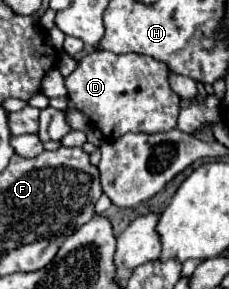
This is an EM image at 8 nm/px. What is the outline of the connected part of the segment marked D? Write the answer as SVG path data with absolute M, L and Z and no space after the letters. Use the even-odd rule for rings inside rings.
M96 49L78 61L76 71L66 77L66 87L68 87L68 97L70 97L72 107L88 115L92 125L100 129L106 139L116 139L128 131L160 133L160 131L170 131L176 127L176 119L180 111L180 97L170 89L168 75L170 75L170 69L148 55L140 55L140 53L116 55L112 51Z

